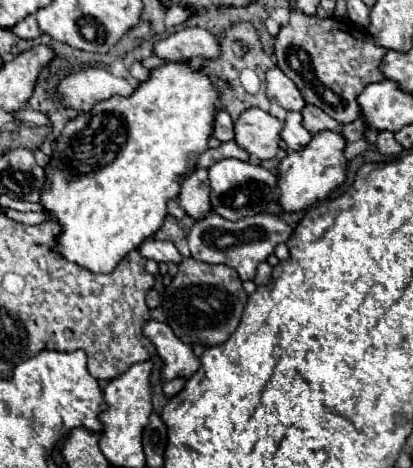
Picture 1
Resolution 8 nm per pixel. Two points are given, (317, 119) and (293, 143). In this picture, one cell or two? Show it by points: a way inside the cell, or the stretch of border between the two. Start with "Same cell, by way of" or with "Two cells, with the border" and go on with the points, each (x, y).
Two cells, with the border (300, 112), (302, 114), (302, 125), (304, 126), (304, 129), (306, 129), (306, 131), (309, 131), (313, 136)

